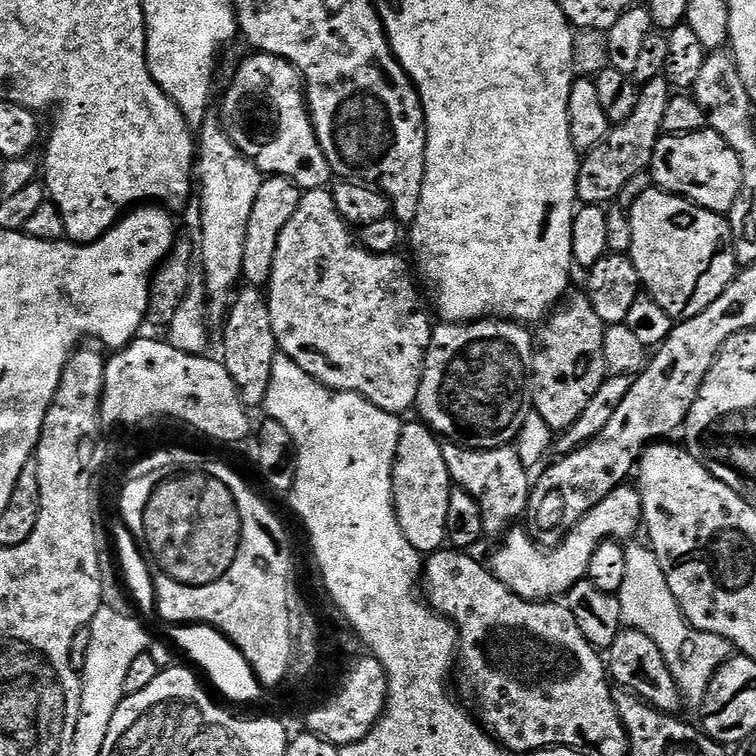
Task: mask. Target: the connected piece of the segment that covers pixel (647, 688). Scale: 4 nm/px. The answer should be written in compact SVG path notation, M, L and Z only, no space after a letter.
M628 626L620 631L618 638L614 638L612 647L607 649L606 671L621 689L632 692L659 712L676 714L681 711L682 693L678 682L674 674L670 674L670 666L666 666L666 658L662 658L658 642L654 642L652 636L642 634L642 630Z

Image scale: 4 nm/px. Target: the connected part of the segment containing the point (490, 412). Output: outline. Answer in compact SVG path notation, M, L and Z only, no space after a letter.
M485 318L474 320L466 324L449 324L440 322L432 329L430 346L426 350L424 369L422 370L422 382L418 386L418 398L416 399L415 411L420 412L419 419L427 424L437 436L453 444L460 444L464 448L506 448L515 441L516 435L522 430L526 418L532 413L532 353L534 351L533 333L528 333L523 323L515 320L501 320L499 318Z

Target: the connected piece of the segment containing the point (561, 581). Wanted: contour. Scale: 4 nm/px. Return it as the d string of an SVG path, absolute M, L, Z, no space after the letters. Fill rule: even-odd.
M621 486L615 488L609 496L602 498L594 510L590 510L574 526L561 544L551 549L548 556L540 556L541 549L523 527L513 527L499 541L496 553L492 556L490 570L510 591L527 600L541 602L563 597L571 588L588 575L590 557L604 540L628 542L636 531L641 531L644 510L640 505L640 493L635 487ZM524 531L524 532L523 532ZM632 536L632 537L631 537ZM540 551L540 552L539 552Z

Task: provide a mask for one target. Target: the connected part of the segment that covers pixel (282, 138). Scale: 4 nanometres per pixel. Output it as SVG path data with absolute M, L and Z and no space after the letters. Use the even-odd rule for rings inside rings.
M256 52L249 60L242 61L220 104L220 112L224 133L230 138L230 142L234 142L234 146L238 146L238 150L242 150L248 160L255 160L256 169L265 177L285 176L302 190L328 188L333 183L332 167L330 162L326 162L326 154L318 142L312 116L308 112L304 82L300 79L300 71L290 62L265 52ZM256 120L272 120L272 124L256 124Z

